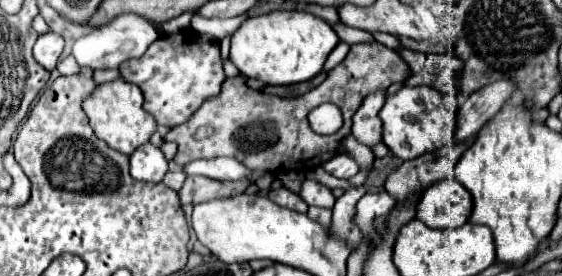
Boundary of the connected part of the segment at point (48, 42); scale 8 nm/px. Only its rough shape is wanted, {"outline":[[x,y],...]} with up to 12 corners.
{"outline":[[44,33],[34,43],[34,59],[52,71],[64,39]]}

